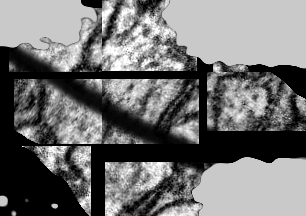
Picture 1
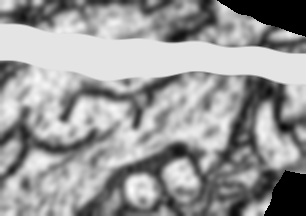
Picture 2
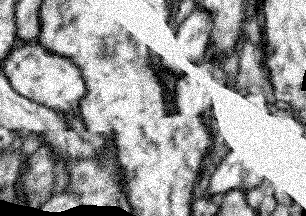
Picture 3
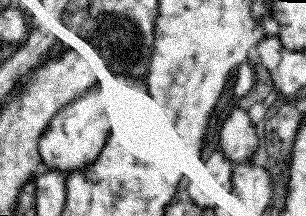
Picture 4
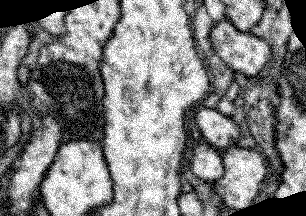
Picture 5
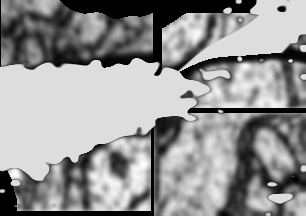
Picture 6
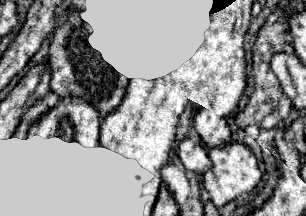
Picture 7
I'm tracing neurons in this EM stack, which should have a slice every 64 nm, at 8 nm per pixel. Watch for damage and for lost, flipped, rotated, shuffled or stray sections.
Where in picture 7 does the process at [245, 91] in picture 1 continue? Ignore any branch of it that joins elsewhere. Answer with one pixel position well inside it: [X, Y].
[235, 169]

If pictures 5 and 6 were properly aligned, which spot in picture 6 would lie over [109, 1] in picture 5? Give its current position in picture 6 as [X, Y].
[194, 21]

